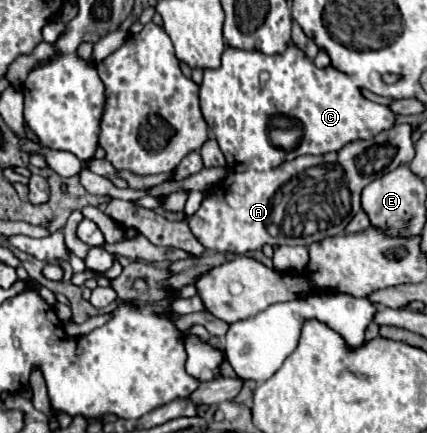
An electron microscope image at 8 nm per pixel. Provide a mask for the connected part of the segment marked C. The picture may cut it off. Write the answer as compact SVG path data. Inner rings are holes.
M290 45L282 55L244 53L242 49L228 47L222 55L222 65L218 69L204 71L204 81L200 85L200 107L230 169L268 171L268 169L282 165L288 159L292 161L300 155L332 153L332 151L342 149L350 141L372 139L380 131L390 129L394 125L394 113L386 105L376 105L368 101L360 90L362 89L352 79L348 79L348 75L340 73L338 69L332 69L332 67L318 69L294 45ZM274 117L290 117L302 123L302 139L298 141L298 147L294 147L292 151L274 147L270 143L268 125L270 125L270 119Z

